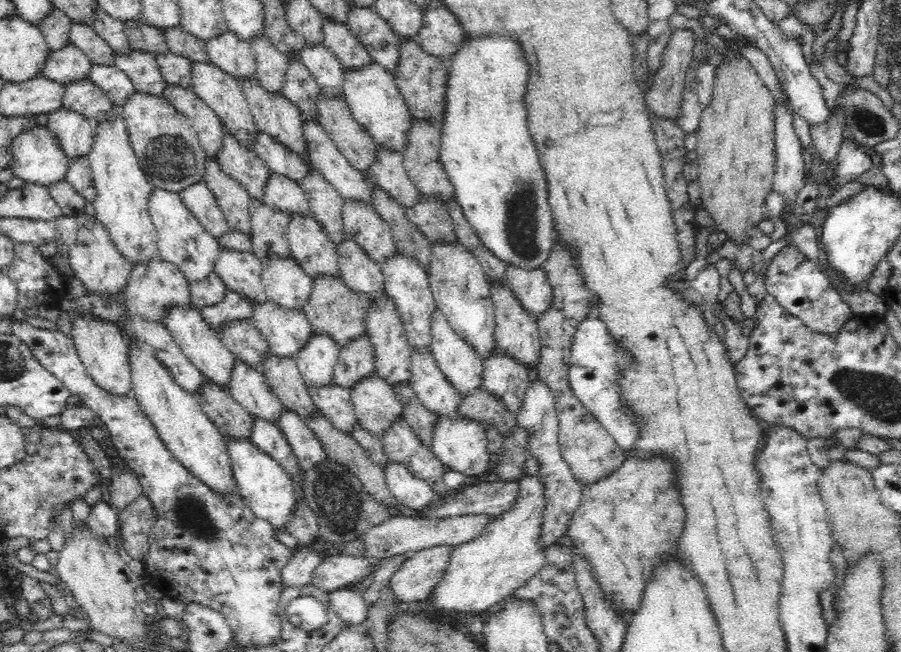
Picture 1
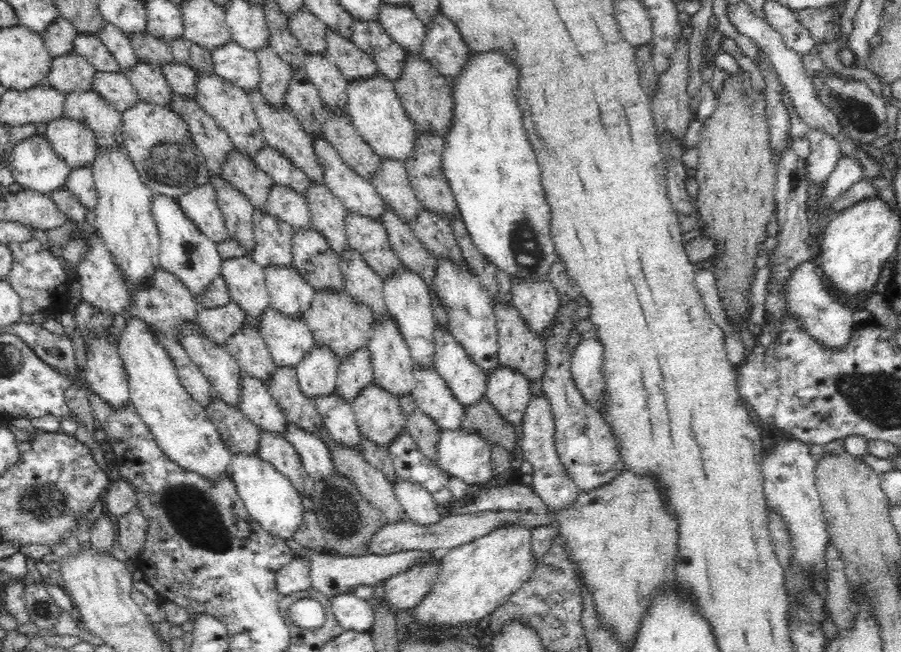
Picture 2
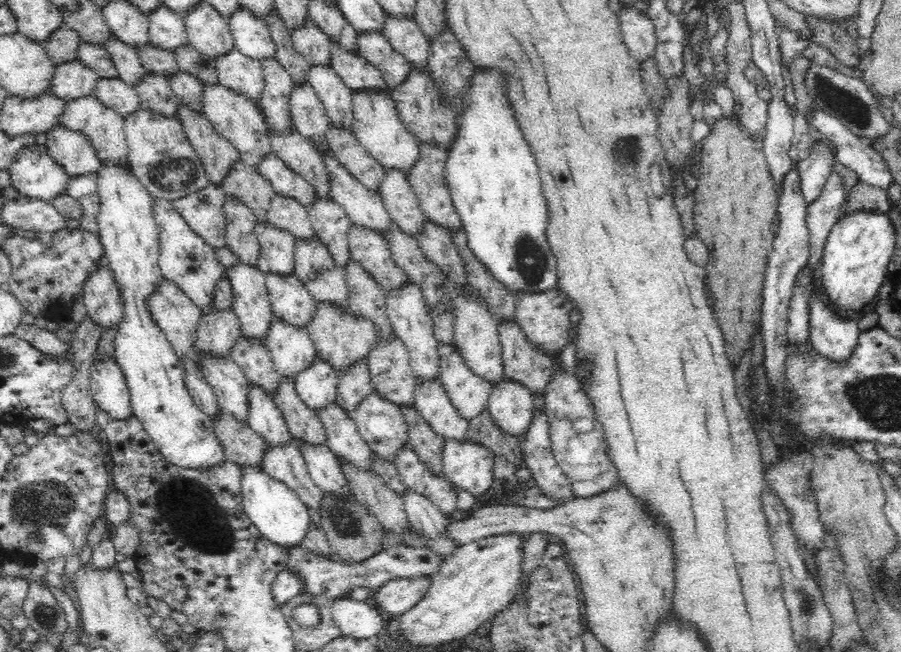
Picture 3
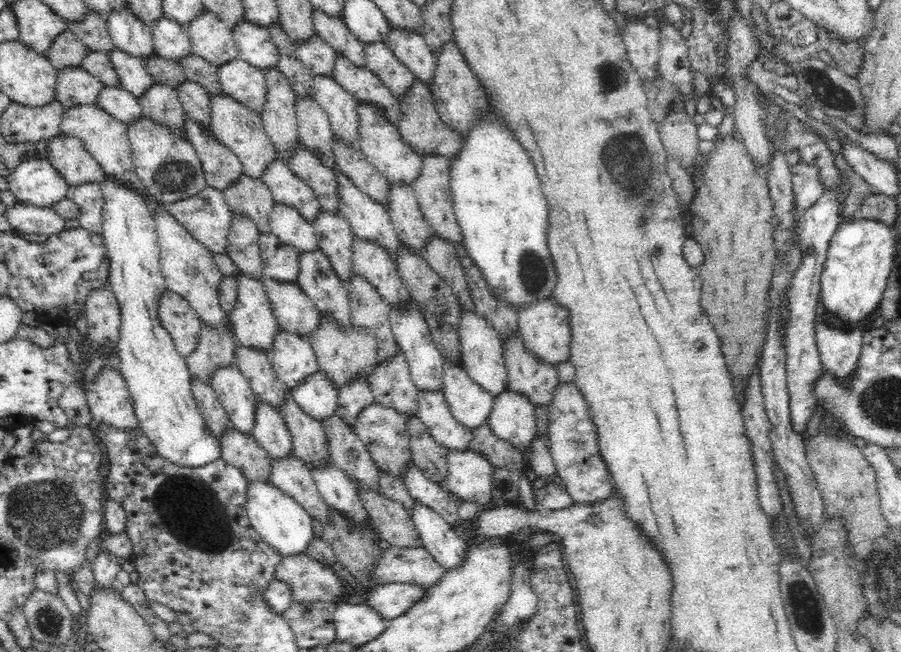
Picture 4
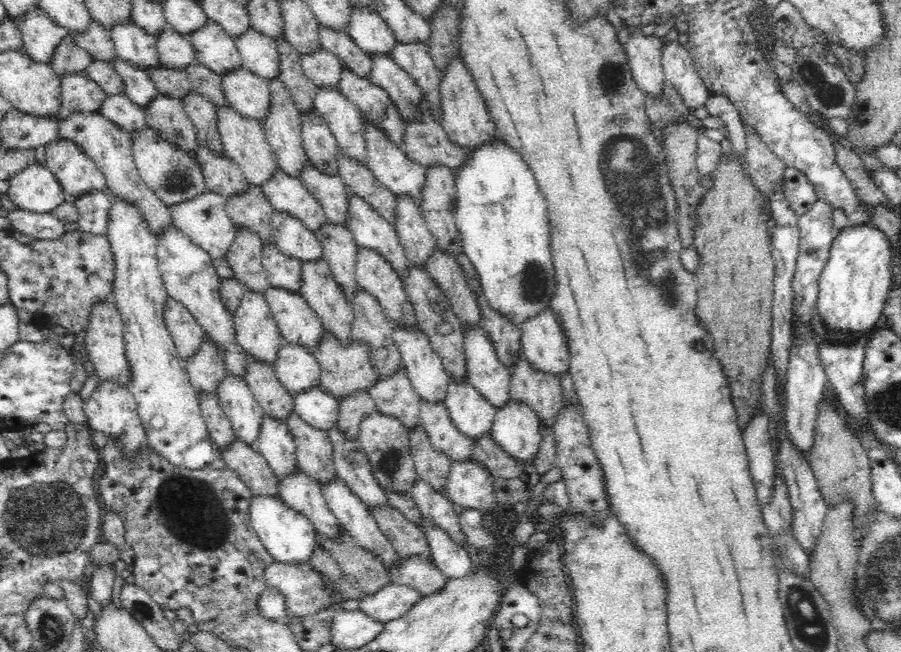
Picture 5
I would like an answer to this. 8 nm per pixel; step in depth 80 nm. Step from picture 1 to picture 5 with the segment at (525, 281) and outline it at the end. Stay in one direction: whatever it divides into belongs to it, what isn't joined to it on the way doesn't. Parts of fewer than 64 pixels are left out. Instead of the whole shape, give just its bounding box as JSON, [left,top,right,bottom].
[520,310,570,375]

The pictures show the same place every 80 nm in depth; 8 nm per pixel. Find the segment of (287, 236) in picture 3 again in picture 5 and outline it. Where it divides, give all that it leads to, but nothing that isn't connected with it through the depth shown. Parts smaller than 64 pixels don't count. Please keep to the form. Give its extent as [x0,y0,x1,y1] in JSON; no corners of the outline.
[262,242,301,293]

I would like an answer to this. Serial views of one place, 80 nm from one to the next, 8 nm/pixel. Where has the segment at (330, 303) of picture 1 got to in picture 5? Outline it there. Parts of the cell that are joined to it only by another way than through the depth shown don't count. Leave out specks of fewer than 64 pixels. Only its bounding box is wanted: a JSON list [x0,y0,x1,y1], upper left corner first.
[313,331,379,402]

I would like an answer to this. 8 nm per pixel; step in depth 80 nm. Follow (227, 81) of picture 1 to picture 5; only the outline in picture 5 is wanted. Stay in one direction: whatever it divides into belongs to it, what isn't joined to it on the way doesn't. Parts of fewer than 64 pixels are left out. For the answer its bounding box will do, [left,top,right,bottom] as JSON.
[216,104,279,187]

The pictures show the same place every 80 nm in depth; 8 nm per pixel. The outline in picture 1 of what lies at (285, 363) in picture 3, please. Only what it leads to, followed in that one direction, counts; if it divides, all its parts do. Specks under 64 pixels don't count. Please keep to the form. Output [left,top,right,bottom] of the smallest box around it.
[250,299,313,358]

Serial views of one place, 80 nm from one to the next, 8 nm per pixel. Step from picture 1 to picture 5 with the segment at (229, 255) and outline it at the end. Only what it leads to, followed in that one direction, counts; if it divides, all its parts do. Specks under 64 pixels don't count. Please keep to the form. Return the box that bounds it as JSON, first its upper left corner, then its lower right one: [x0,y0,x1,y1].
[233,287,284,364]

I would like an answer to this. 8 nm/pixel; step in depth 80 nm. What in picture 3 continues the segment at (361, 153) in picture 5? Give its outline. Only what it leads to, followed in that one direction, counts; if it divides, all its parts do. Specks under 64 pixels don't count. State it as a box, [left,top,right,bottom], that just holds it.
[308,65,355,129]

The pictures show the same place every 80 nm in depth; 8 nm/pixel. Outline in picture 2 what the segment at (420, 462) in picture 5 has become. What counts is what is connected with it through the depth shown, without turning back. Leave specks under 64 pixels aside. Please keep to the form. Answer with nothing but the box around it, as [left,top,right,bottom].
[399,394,441,463]

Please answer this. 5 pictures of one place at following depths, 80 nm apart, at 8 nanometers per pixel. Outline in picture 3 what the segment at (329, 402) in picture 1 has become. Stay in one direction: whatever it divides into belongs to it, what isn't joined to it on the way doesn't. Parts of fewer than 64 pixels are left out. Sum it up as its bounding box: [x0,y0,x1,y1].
[317,402,374,471]

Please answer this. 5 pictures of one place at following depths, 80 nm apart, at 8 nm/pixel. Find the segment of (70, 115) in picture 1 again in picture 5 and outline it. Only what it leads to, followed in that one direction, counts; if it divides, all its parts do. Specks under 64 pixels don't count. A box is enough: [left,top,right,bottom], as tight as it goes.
[45,138,107,203]

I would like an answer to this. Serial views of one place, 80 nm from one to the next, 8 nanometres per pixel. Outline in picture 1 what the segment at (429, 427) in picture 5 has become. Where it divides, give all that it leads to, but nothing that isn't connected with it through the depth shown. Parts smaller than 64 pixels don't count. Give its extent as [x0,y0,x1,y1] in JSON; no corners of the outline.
[410,347,462,417]

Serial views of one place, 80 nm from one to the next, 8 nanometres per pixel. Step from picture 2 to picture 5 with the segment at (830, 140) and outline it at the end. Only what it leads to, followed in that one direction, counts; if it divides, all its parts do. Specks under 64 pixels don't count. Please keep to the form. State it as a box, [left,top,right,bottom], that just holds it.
[782,167,818,216]

